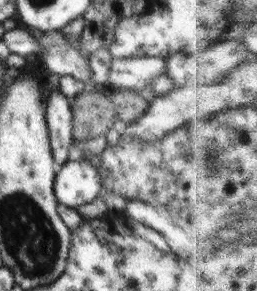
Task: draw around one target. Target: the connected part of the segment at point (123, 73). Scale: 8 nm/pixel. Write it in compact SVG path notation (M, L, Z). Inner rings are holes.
M139 56L113 58L109 66L107 85L112 88L141 91L151 81L166 73L166 60L161 57Z

